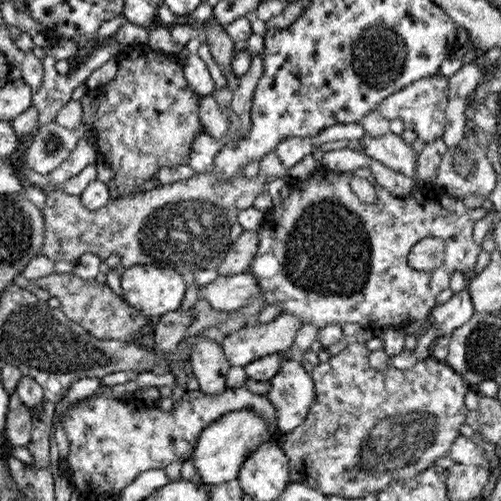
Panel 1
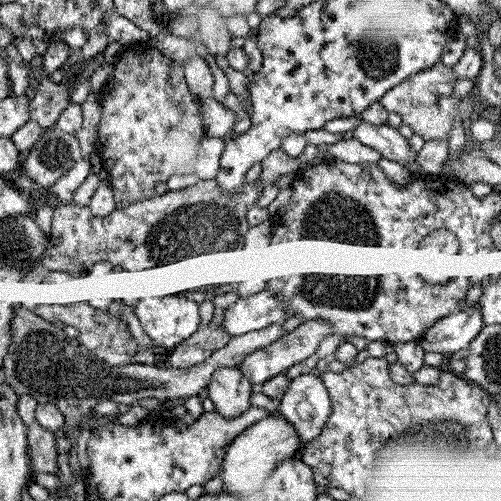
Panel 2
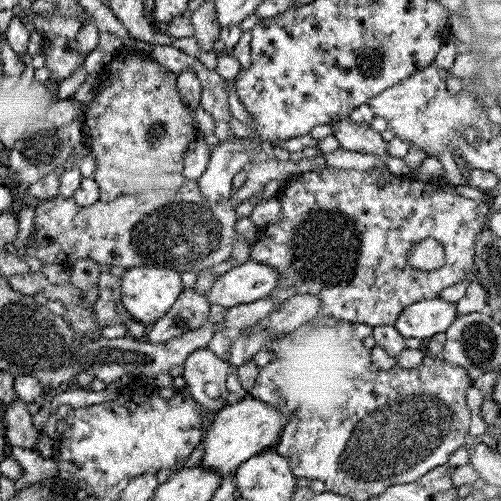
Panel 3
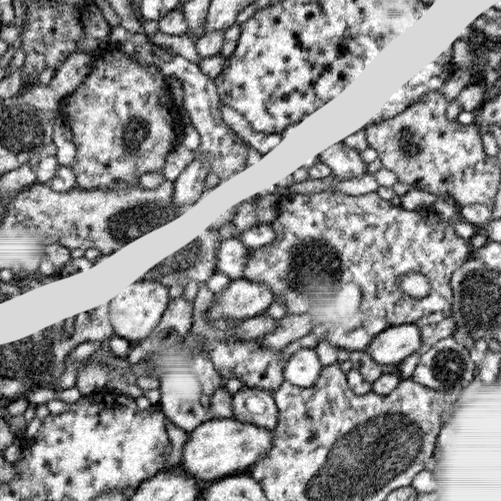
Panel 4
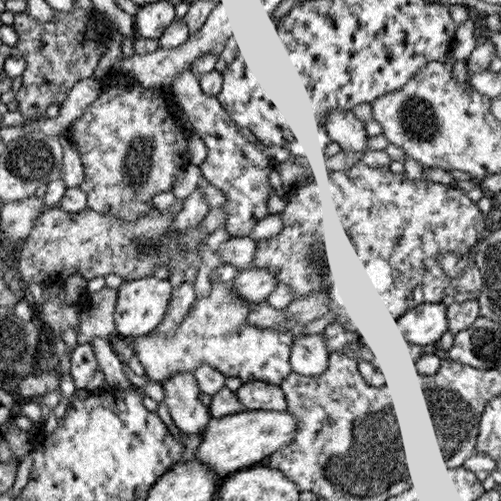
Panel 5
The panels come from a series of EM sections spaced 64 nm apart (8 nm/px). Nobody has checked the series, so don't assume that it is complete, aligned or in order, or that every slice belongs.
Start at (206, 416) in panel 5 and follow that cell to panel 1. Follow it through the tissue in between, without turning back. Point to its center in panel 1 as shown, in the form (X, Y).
(210, 366)

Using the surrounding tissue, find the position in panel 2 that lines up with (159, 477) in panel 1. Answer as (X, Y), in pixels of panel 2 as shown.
(185, 497)

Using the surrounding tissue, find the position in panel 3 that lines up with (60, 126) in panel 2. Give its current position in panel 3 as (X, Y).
(51, 120)

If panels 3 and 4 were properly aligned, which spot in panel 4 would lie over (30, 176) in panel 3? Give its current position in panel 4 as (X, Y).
(11, 160)

